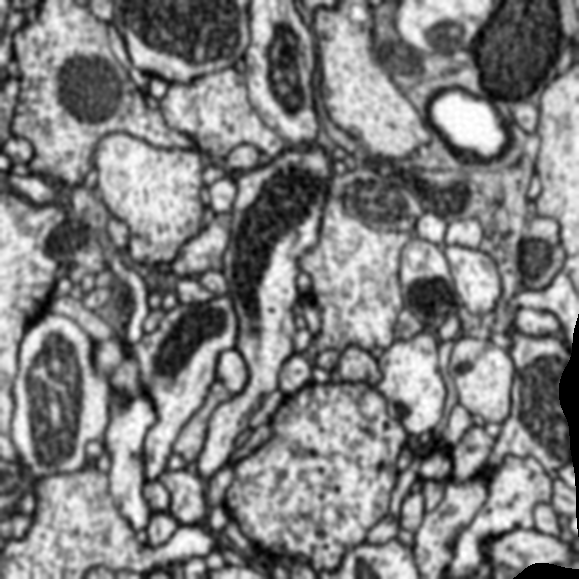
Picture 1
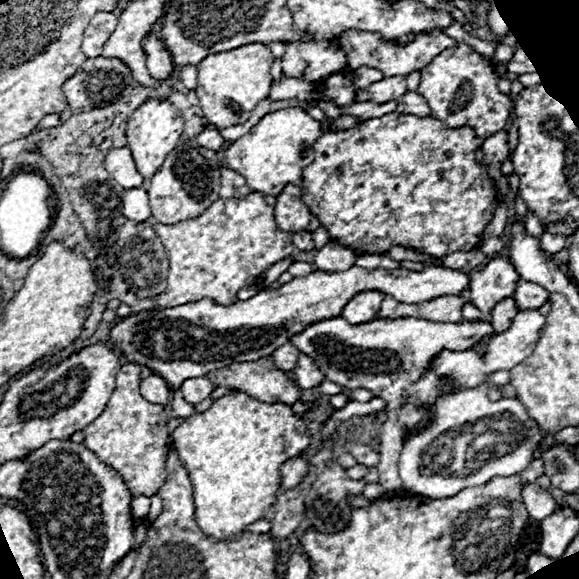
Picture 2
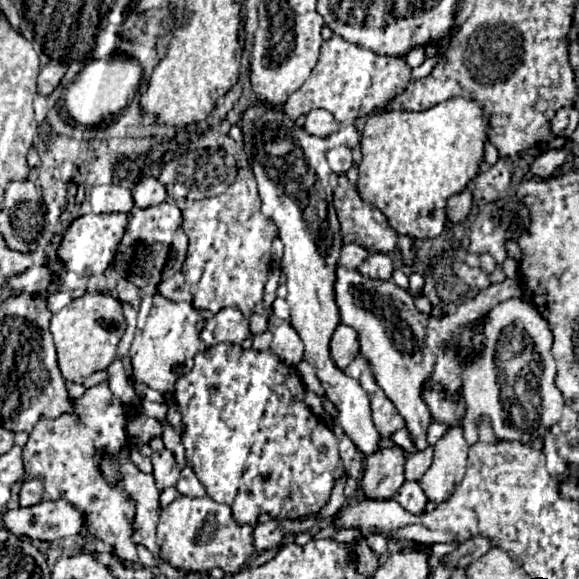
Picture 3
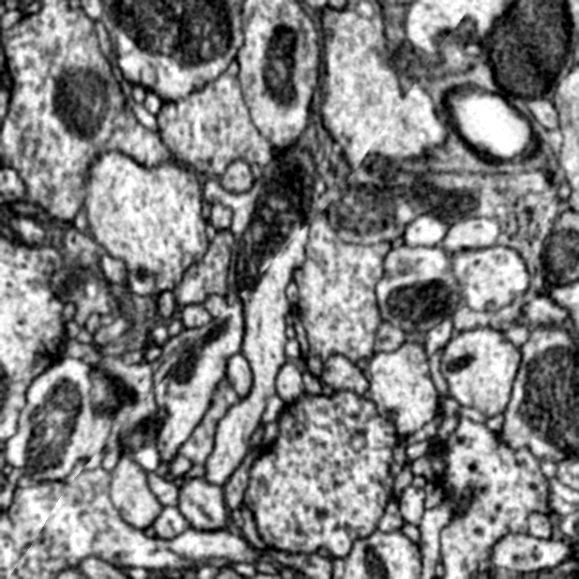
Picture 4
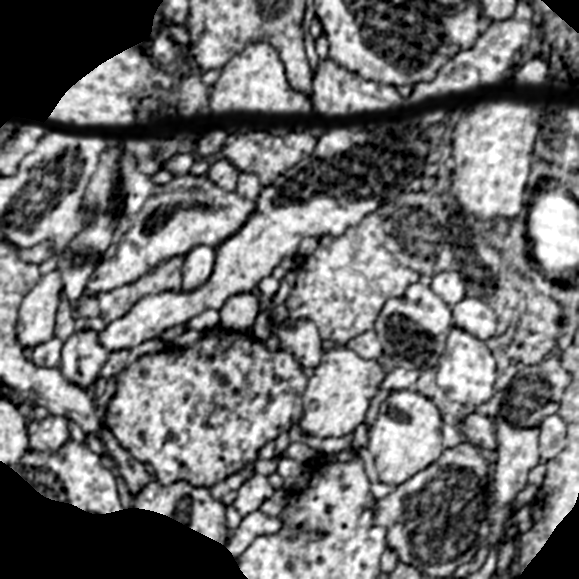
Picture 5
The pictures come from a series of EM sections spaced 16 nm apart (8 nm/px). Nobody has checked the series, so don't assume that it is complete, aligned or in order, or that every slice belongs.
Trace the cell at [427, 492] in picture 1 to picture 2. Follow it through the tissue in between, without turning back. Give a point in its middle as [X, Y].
[363, 76]

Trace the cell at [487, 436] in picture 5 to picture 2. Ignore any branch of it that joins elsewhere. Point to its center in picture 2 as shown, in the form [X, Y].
[159, 62]

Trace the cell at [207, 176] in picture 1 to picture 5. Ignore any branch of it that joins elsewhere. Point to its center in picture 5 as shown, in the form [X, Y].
[346, 176]

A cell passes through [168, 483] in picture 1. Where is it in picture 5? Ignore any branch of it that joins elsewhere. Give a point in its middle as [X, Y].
[82, 358]

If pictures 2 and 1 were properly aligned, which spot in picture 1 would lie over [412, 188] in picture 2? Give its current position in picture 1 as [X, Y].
[310, 484]

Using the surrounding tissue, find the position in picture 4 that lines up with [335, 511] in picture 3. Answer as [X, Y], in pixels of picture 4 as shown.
[252, 544]

